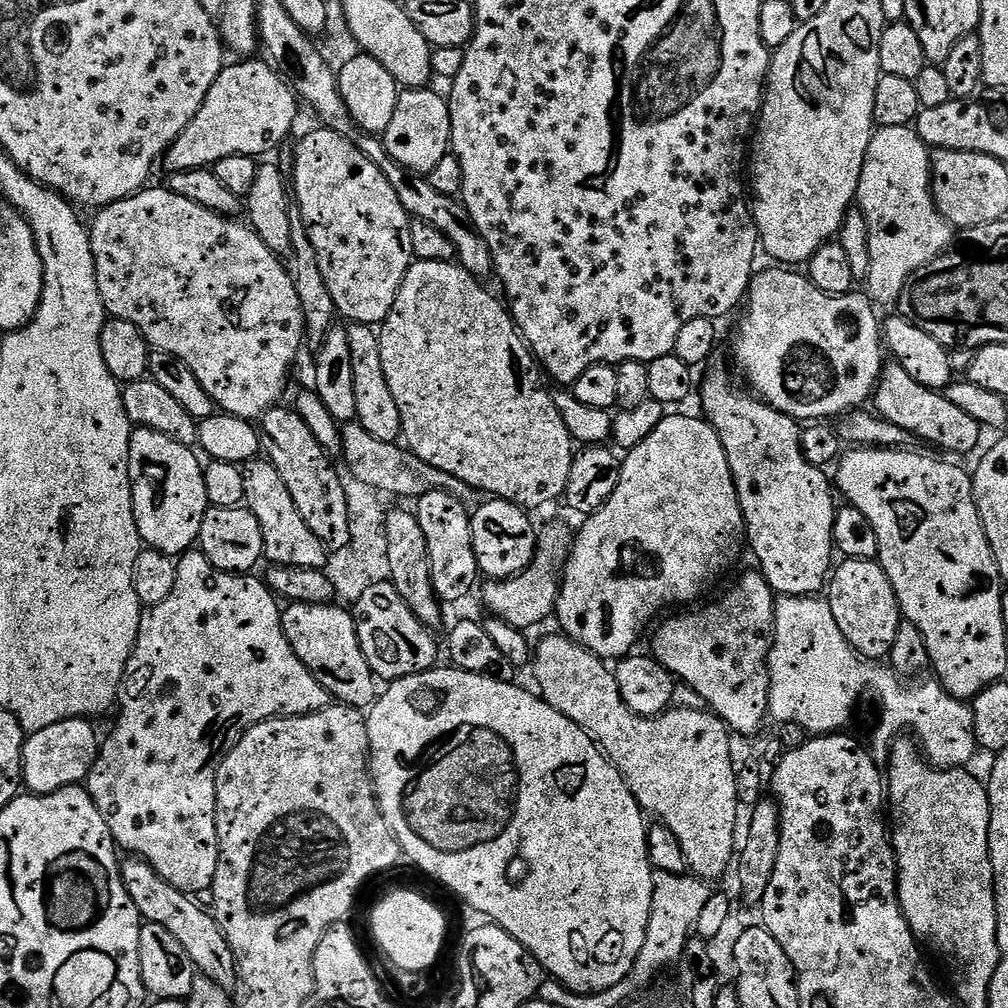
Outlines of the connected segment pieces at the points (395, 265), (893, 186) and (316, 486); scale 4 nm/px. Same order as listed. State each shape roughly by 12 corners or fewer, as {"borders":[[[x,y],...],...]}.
{"borders":[[[316,126],[290,172],[345,321],[383,324],[412,220],[356,144]],[[915,127],[873,131],[855,203],[867,295],[895,305],[954,244]],[[299,413],[259,421],[263,455],[282,474],[311,539],[351,538],[341,473]]]}

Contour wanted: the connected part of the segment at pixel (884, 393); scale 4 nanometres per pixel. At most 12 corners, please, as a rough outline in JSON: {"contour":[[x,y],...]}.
{"contour":[[885,363],[875,411],[941,453],[964,456],[982,425],[903,363]]}

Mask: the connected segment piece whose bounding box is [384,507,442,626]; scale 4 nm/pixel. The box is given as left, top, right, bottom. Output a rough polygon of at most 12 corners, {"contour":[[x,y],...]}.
{"contour":[[385,511],[392,585],[424,624],[440,620],[415,511]]}

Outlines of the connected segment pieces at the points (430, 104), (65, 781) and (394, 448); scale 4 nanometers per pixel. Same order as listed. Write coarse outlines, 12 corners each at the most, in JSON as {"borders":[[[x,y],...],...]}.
{"borders":[[[401,91],[382,133],[388,157],[426,174],[450,154],[448,102]],[[88,718],[24,741],[23,787],[45,796],[87,781],[101,745]],[[358,422],[340,428],[342,462],[381,494],[481,492]]]}

